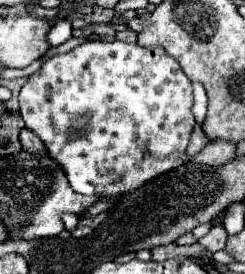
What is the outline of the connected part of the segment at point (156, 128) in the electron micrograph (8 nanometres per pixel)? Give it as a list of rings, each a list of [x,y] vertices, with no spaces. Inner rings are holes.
[[[82,41],[78,47],[64,55],[54,55],[50,57],[32,77],[28,77],[26,85],[22,87],[20,95],[20,115],[26,123],[26,129],[30,129],[46,147],[46,151],[58,161],[58,165],[64,169],[72,189],[82,195],[92,195],[92,197],[114,197],[114,195],[124,195],[140,185],[146,185],[154,177],[160,177],[162,173],[168,173],[176,169],[180,163],[186,161],[186,147],[190,143],[190,133],[196,125],[194,115],[192,115],[192,81],[184,75],[180,69],[178,61],[164,53],[164,49],[158,47],[140,47],[140,45],[128,45],[122,41]]]

